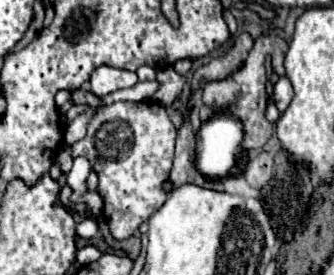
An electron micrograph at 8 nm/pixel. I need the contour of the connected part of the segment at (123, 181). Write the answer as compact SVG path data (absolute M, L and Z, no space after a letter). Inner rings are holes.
M116 101L112 105L104 105L98 113L90 119L86 137L72 145L72 155L86 157L94 171L98 173L98 193L104 199L104 215L108 217L108 227L114 239L128 239L138 231L142 221L146 221L154 211L158 211L164 201L166 193L162 191L162 183L168 179L172 169L174 157L174 141L176 141L176 127L170 121L166 109L152 101L130 103L130 101Z

